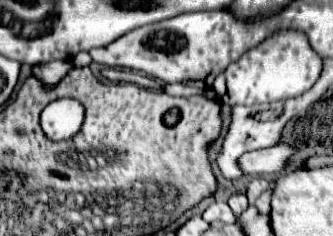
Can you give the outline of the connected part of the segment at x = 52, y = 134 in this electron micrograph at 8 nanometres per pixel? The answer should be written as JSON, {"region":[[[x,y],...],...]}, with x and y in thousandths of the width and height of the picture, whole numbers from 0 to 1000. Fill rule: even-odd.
{"region":[[[189,415],[144,441],[120,492],[129,559],[153,593],[201,593],[225,576],[249,525],[249,449],[219,415]]]}

